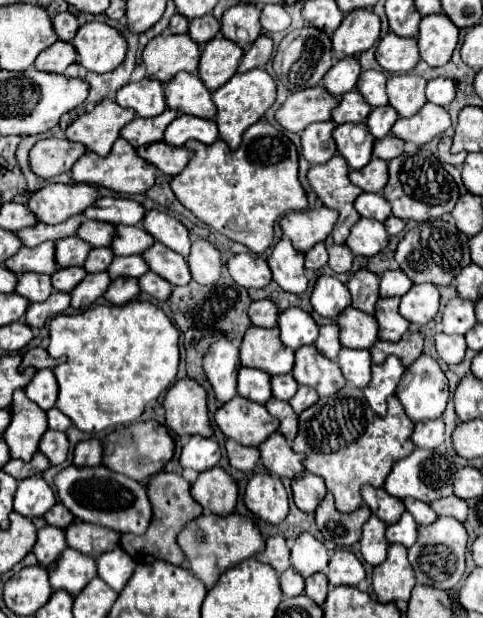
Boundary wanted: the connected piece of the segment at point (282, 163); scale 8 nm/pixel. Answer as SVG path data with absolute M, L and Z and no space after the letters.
M265 118L247 128L243 142L237 150L231 150L223 140L217 140L211 146L205 146L201 142L191 142L191 148L195 156L193 160L189 160L187 168L171 180L171 190L175 192L179 202L185 208L189 208L201 222L209 224L229 240L245 244L251 252L261 254L263 250L269 248L269 244L273 242L273 226L279 216L283 216L289 210L305 210L309 204L307 192L299 182L297 148L279 126L269 124Z

